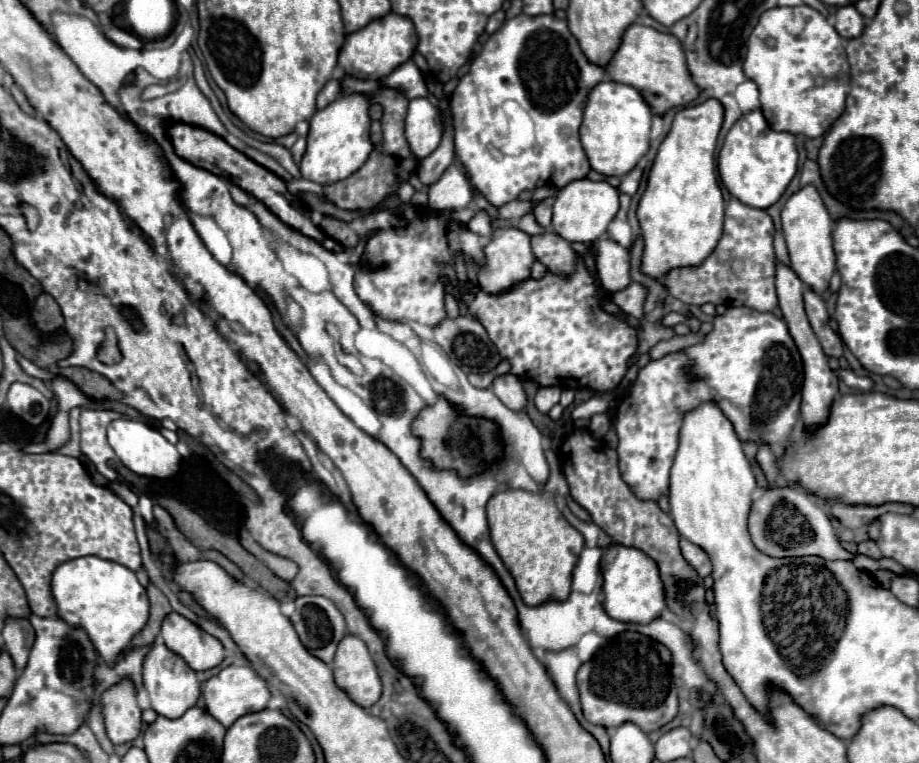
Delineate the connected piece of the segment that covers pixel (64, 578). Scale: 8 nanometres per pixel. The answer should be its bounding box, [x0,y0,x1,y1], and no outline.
[51,555,149,665]

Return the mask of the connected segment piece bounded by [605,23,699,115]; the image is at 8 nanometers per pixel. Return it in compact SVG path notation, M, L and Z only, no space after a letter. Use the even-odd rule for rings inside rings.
M633 23L625 29L621 45L613 59L607 63L605 73L611 81L635 87L655 115L663 115L667 109L677 105L687 105L699 95L699 89L687 71L685 53L677 37L671 33L659 33L641 23Z

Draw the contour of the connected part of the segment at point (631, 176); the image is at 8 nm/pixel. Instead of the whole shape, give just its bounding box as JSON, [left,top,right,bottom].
[619,167,643,195]

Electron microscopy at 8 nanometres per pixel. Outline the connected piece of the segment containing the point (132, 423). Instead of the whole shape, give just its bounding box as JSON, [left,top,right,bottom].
[107,419,181,479]

